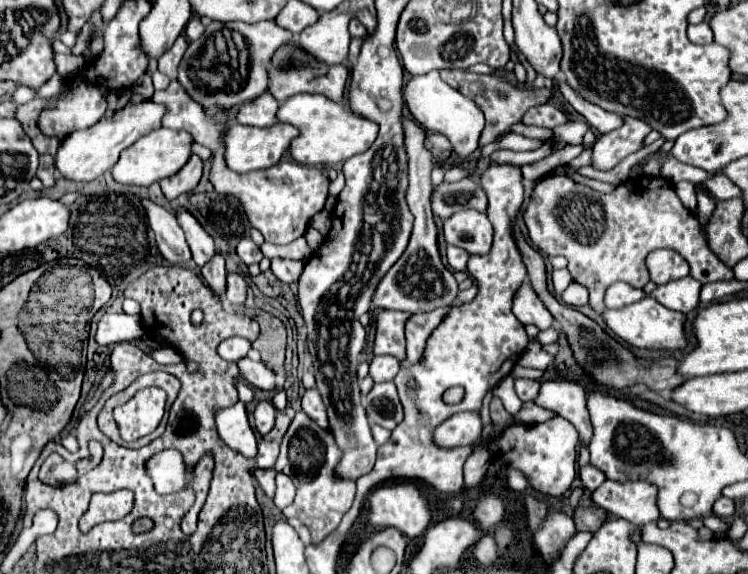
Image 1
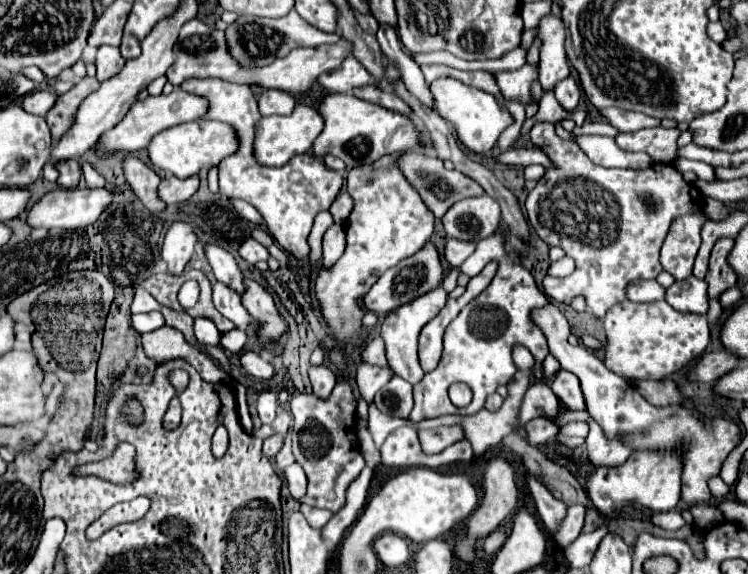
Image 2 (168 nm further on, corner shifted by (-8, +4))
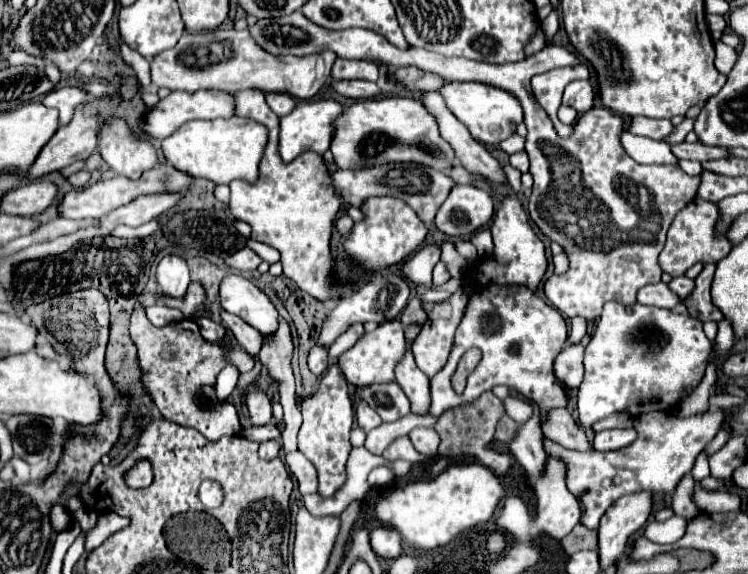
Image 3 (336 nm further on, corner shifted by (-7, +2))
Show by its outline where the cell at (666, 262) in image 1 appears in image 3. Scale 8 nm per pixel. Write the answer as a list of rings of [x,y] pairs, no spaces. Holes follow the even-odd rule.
[[[694,197],[682,211],[678,211],[678,215],[674,217],[668,229],[666,245],[658,257],[658,265],[662,267],[662,271],[670,273],[672,277],[678,277],[678,275],[684,275],[696,263],[708,265],[708,263],[718,263],[720,259],[724,259],[730,253],[732,243],[726,239],[726,233],[716,235],[718,221],[720,221],[718,205],[712,201],[704,201],[700,197]]]

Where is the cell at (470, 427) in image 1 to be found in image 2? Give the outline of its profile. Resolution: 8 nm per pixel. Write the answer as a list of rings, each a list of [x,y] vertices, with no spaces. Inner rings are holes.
[[[461,425],[437,427],[437,429],[421,431],[419,439],[421,439],[421,447],[425,453],[441,453],[449,445],[465,439],[465,433],[461,433]]]

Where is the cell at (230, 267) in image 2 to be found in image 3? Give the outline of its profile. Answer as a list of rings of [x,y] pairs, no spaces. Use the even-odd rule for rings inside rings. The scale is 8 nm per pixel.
[[[236,275],[224,277],[220,285],[222,307],[244,319],[248,325],[258,329],[264,339],[270,339],[278,327],[278,311],[270,303],[268,295],[260,291],[252,281]]]

